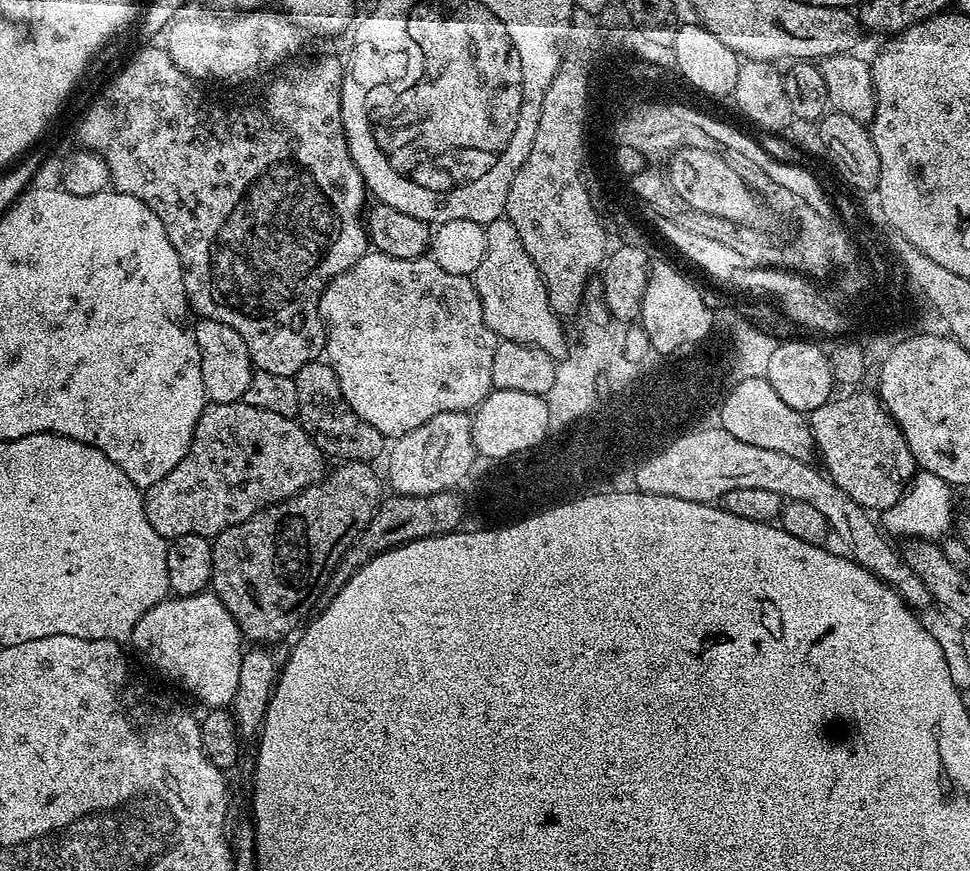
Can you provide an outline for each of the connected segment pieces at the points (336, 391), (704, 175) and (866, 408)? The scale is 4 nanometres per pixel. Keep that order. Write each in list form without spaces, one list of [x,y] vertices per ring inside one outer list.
[[[323,359],[311,360],[295,374],[298,386],[298,423],[310,434],[310,438],[324,453],[325,457],[336,462],[366,464],[376,462],[386,452],[386,438],[370,422],[358,418],[342,394],[336,372],[331,364]]]
[[[708,146],[683,148],[677,151],[674,156],[676,157],[674,183],[678,194],[682,194],[682,198],[686,198],[690,206],[694,206],[694,210],[702,210],[718,218],[730,218],[740,222],[752,208],[753,189],[745,183],[741,169],[737,165],[735,168],[732,164],[726,164],[719,154],[721,155],[719,151]]]
[[[864,390],[849,391],[852,392],[849,396],[837,395],[822,406],[818,406],[818,410],[810,414],[812,437],[818,449],[818,456],[824,459],[823,471],[831,480],[865,510],[873,510],[872,508],[883,510],[900,501],[905,488],[912,483],[912,478],[918,471],[918,465],[914,454],[910,454],[910,446],[902,430],[888,413],[884,403],[880,401],[879,395],[875,391],[860,391]]]

